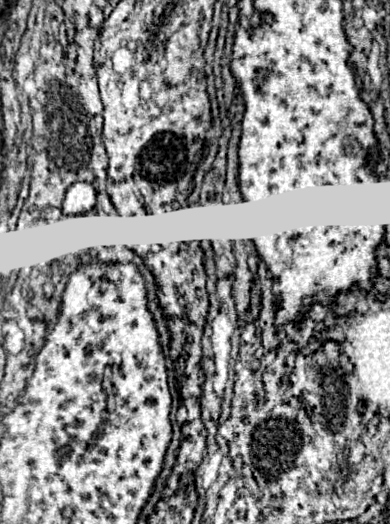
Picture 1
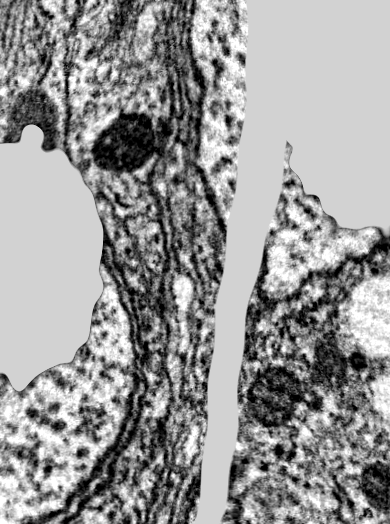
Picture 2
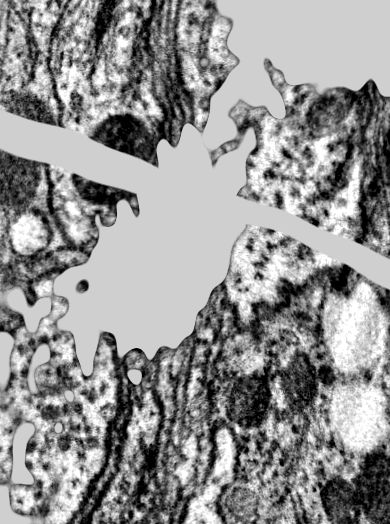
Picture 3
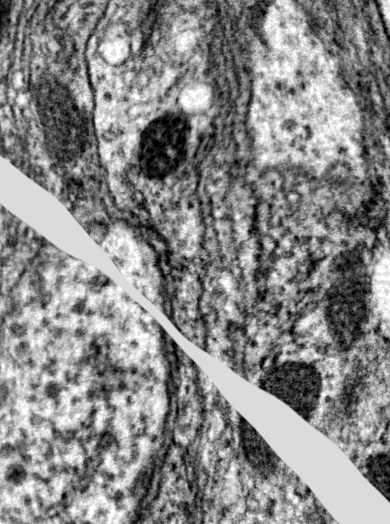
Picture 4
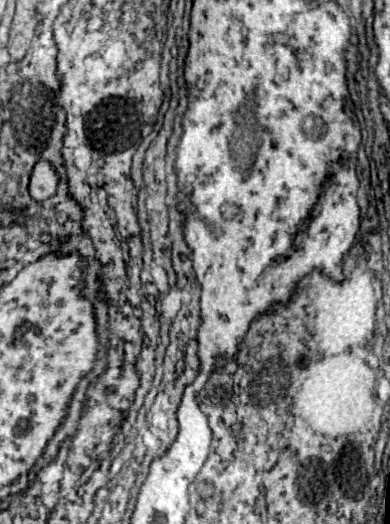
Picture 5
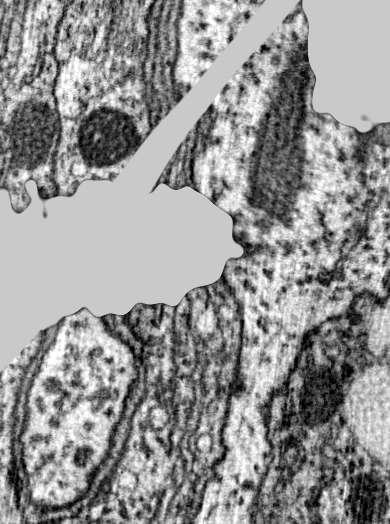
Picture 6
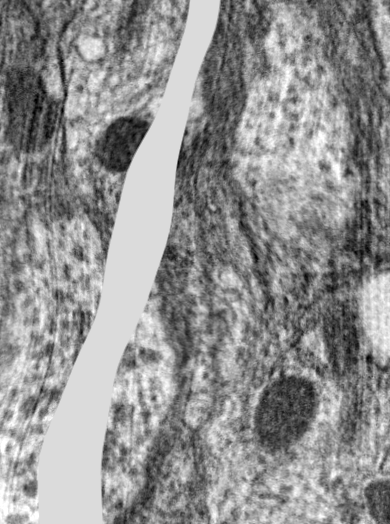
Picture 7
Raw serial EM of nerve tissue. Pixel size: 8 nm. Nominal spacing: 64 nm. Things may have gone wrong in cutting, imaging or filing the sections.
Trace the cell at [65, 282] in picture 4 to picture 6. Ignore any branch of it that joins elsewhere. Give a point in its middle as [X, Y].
[79, 395]

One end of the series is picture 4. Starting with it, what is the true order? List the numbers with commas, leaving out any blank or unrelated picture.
4, 7, 1, 2, 3, 5, 6

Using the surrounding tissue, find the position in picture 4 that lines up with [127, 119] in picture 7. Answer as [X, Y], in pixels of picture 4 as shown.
[160, 120]

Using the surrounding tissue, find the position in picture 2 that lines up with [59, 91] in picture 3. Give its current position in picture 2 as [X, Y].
[67, 93]

